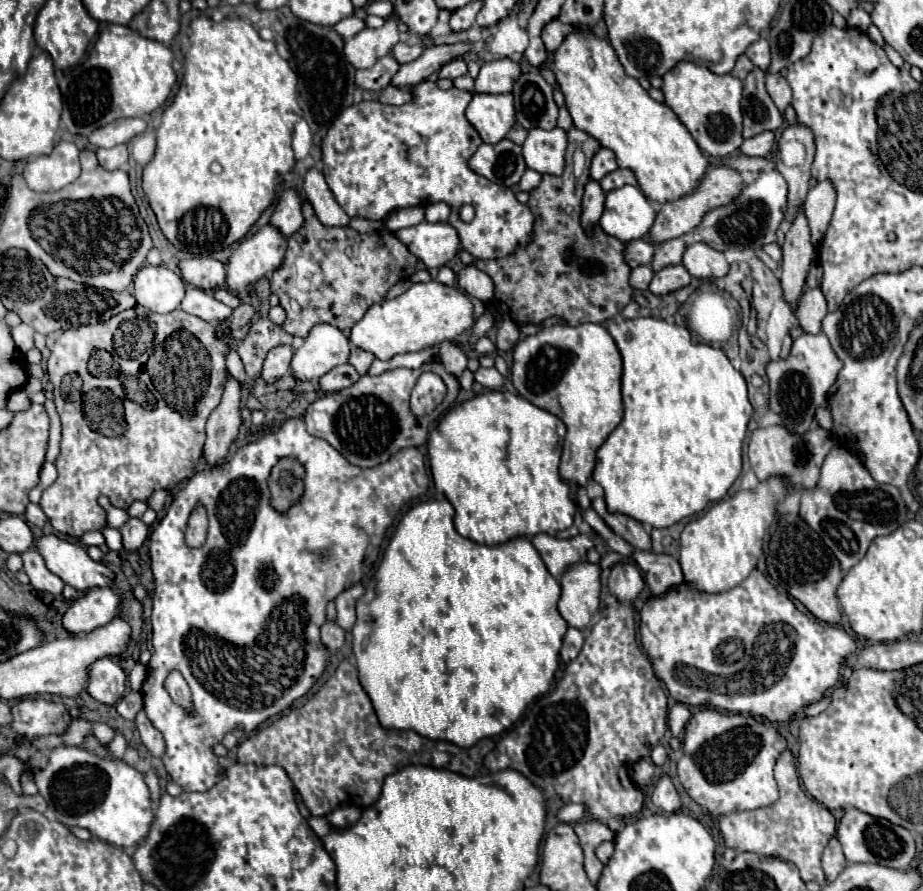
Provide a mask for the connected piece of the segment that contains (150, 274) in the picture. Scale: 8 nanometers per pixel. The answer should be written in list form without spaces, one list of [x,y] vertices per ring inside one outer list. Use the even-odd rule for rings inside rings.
[[[144,265],[134,279],[134,297],[138,305],[156,311],[170,313],[180,307],[184,299],[184,281],[168,267]]]

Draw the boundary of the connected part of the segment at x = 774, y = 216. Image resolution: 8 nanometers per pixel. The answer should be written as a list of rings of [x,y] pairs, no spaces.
[[[776,169],[762,171],[758,179],[754,179],[750,185],[744,185],[744,189],[734,201],[730,201],[728,205],[710,209],[702,217],[700,225],[692,231],[694,241],[702,241],[716,251],[762,249],[764,245],[776,241],[776,231],[788,209],[786,195],[788,195],[786,179]]]

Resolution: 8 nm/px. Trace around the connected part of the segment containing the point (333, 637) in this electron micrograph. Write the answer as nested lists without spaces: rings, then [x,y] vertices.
[[[326,621],[322,625],[322,643],[328,647],[328,651],[338,651],[344,643],[344,629],[338,627],[336,621]]]

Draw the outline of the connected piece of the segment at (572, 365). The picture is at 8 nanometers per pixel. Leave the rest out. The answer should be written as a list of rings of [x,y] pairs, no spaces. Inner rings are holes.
[[[602,323],[580,327],[550,325],[514,347],[512,383],[532,405],[558,415],[568,433],[564,439],[560,475],[572,485],[586,485],[596,463],[596,451],[622,421],[622,355]]]

